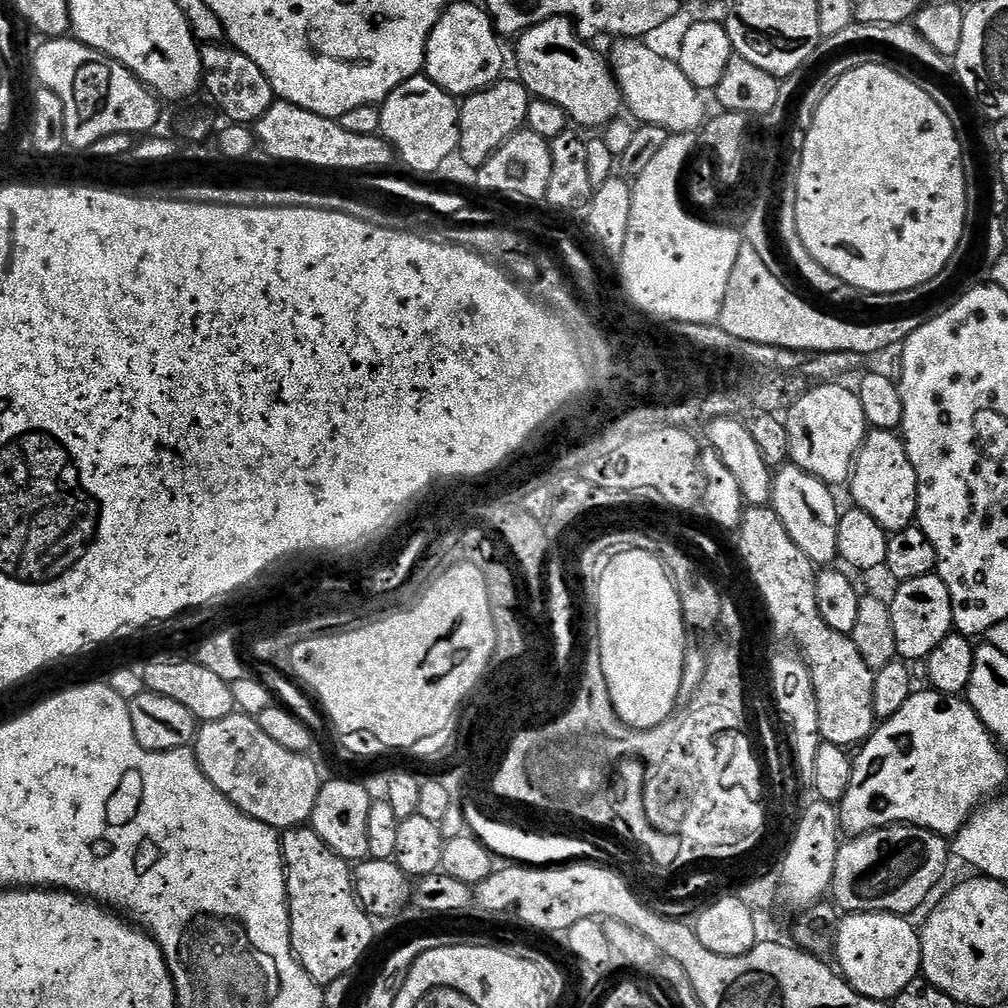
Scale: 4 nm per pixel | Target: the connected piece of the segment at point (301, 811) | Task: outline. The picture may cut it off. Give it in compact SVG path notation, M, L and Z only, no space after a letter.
M236 710L226 718L201 723L196 729L194 751L196 761L199 762L200 769L204 771L208 781L232 805L250 818L277 830L299 828L311 821L314 802L318 802L322 783L319 766L311 760L311 755L286 750L286 746L278 746L278 742L274 742L274 738L270 738L270 734L262 730L257 717L245 716L243 712Z

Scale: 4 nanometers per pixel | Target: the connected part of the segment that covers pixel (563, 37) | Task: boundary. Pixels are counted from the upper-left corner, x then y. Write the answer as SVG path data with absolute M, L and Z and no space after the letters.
M557 18L536 24L533 28L527 28L525 32L521 32L515 44L516 68L520 71L518 73L520 83L528 87L529 93L535 99L554 102L554 106L560 106L573 125L581 124L581 126L576 125L581 129L600 130L621 115L622 97L620 87L616 85L615 76L612 75L609 65L605 61L604 64L600 61L599 54L591 52L588 49L591 47L576 35L576 29L571 20Z

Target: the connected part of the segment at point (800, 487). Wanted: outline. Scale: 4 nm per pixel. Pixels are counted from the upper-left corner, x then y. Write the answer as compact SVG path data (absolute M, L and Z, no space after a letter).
M788 462L775 473L772 482L770 507L782 518L786 534L794 540L794 546L817 566L832 566L838 560L838 526L842 508L836 505L836 496L831 487L814 474L804 472L798 465Z

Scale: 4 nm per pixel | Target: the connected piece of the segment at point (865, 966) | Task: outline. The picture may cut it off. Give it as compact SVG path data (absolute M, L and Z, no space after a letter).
M854 912L839 921L834 960L848 985L858 994L892 1002L921 975L920 934L917 925L910 921L889 912Z

